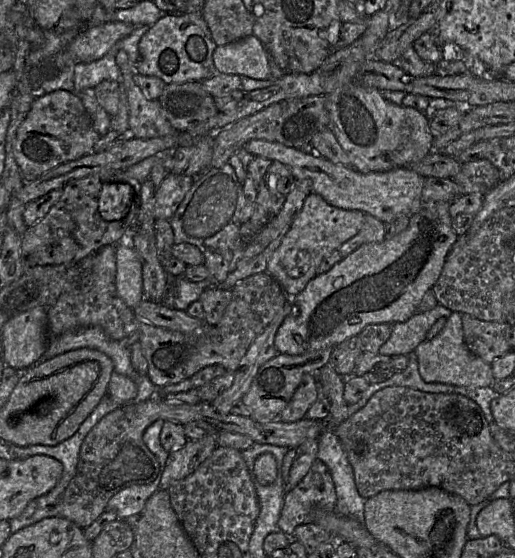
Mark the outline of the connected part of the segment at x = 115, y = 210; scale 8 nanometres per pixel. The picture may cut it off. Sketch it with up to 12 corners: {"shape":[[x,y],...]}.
{"shape":[[128,184],[103,185],[101,217],[124,220],[131,210]]}

